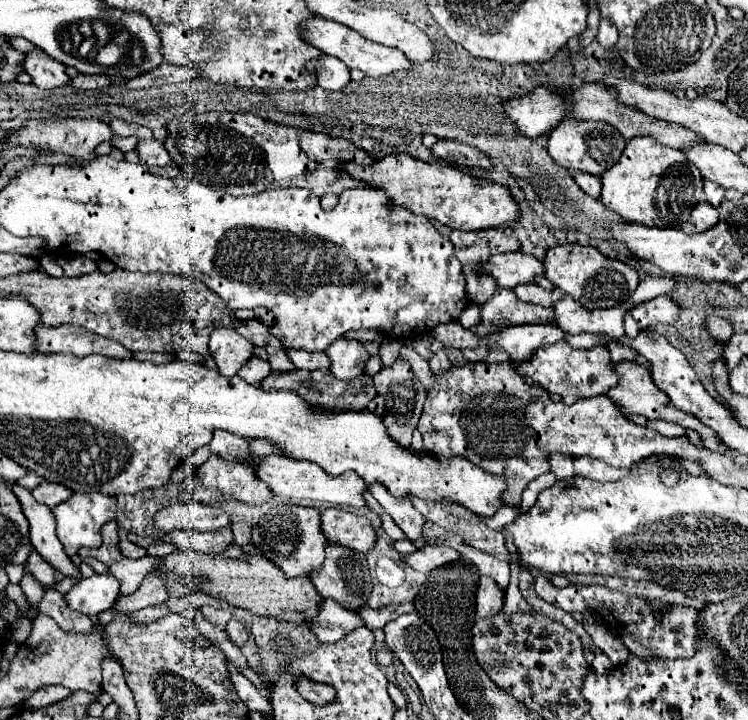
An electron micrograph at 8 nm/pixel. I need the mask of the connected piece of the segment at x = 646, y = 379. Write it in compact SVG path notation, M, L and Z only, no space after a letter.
M619 362L615 364L615 370L621 378L621 382L617 386L613 386L609 390L609 398L613 402L617 402L621 408L625 408L627 412L633 412L633 414L643 414L647 420L665 420L665 422L675 422L679 426L683 426L685 430L695 430L699 436L701 436L701 442L711 450L711 452L729 452L729 448L719 440L719 436L715 434L713 428L705 426L703 422L699 422L695 416L687 414L687 412L681 412L677 408L671 408L671 400L667 400L667 396L663 396L663 392L659 392L659 388L655 388L655 382L651 380L651 372L649 368L645 366L639 366L635 362Z

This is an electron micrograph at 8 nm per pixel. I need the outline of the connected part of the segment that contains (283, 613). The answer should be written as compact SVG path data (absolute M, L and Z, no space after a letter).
M173 552L165 556L163 564L157 570L169 570L173 574L185 576L189 572L195 572L195 564L209 566L211 574L199 590L209 592L213 596L221 596L231 606L249 610L251 614L303 622L317 616L319 604L323 602L323 596L315 592L315 586L311 584L309 576L283 576L283 572L279 572L279 568L275 568L275 564L271 564L271 560L267 560L261 554L243 554L241 558L231 560L225 556L205 556L199 552Z

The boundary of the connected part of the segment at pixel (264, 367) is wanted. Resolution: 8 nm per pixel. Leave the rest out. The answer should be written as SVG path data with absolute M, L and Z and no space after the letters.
M251 358L247 360L247 364L243 364L243 368L239 370L239 376L243 380L247 380L249 384L259 384L261 380L265 380L271 374L271 368L267 364L267 360L259 360L259 358Z

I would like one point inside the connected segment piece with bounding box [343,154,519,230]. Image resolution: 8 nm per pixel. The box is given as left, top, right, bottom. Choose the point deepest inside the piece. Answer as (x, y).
(459, 200)

